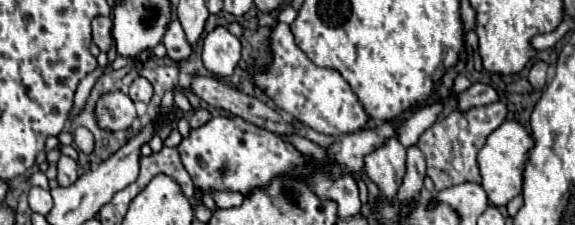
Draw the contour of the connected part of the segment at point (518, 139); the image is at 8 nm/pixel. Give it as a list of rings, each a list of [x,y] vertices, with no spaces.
[[[505,121],[501,127],[497,127],[477,153],[477,163],[481,169],[481,187],[485,189],[489,201],[495,207],[507,205],[515,195],[521,193],[523,187],[523,169],[525,161],[529,157],[529,149],[535,145],[533,137],[527,133],[527,129],[519,121]]]

